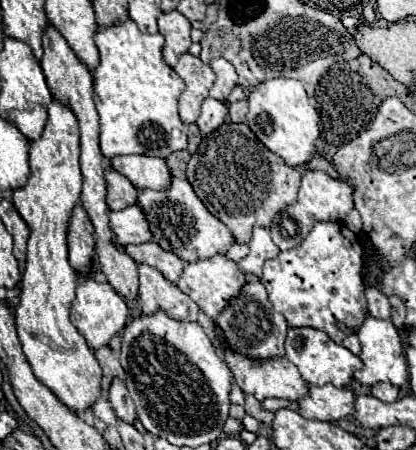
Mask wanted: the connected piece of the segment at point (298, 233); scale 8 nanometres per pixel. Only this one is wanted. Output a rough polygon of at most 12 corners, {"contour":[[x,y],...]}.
{"contour":[[306,170],[298,200],[274,216],[280,250],[354,208],[348,184]]}

